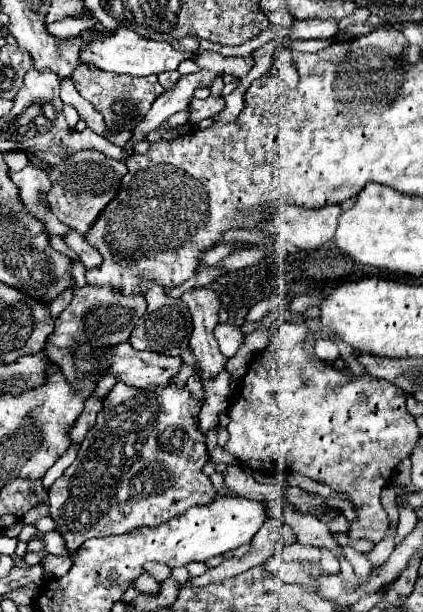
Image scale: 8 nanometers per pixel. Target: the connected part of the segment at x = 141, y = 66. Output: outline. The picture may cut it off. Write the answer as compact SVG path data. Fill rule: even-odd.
M120 27L118 31L114 31L112 37L102 37L102 35L94 35L96 39L90 45L82 45L80 47L80 61L82 63L90 63L96 65L102 71L112 71L112 73L128 73L134 77L146 77L150 73L160 75L164 71L174 71L178 69L178 65L186 59L196 61L198 53L182 53L176 51L170 43L166 41L152 41L146 39L126 27Z

